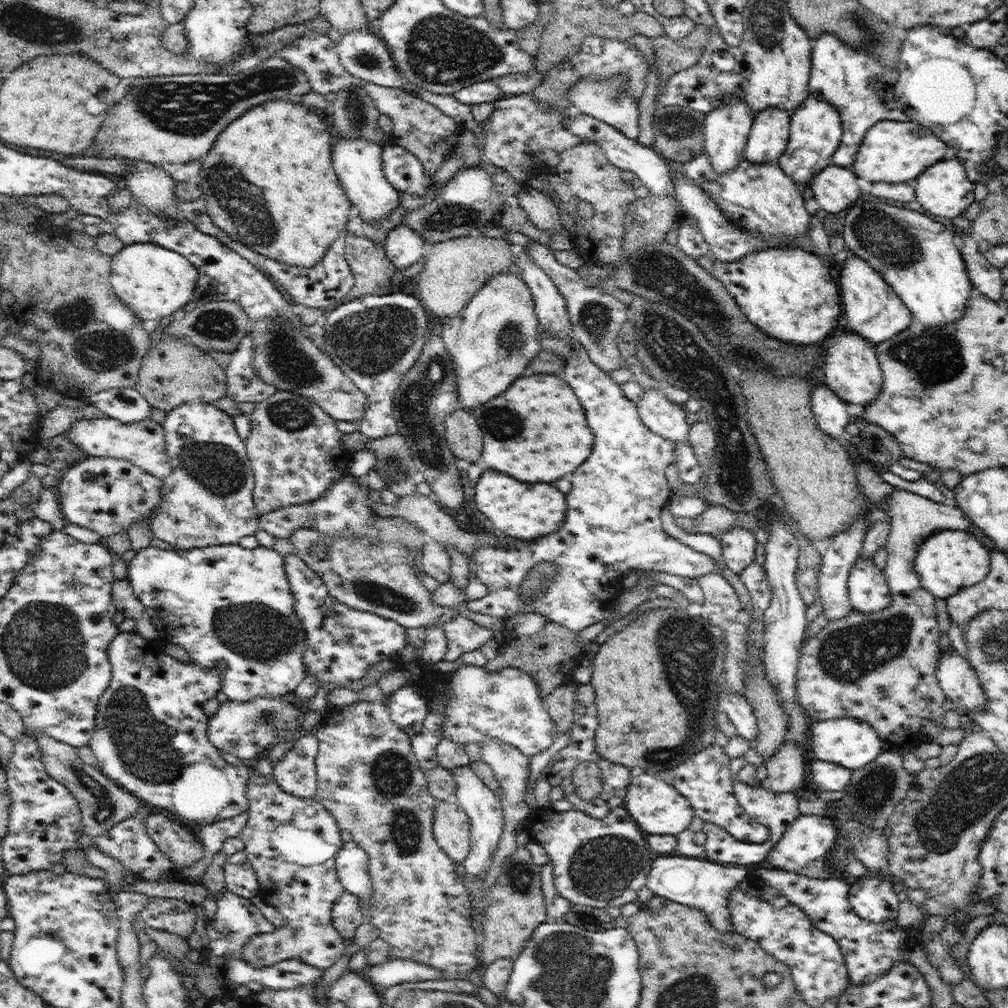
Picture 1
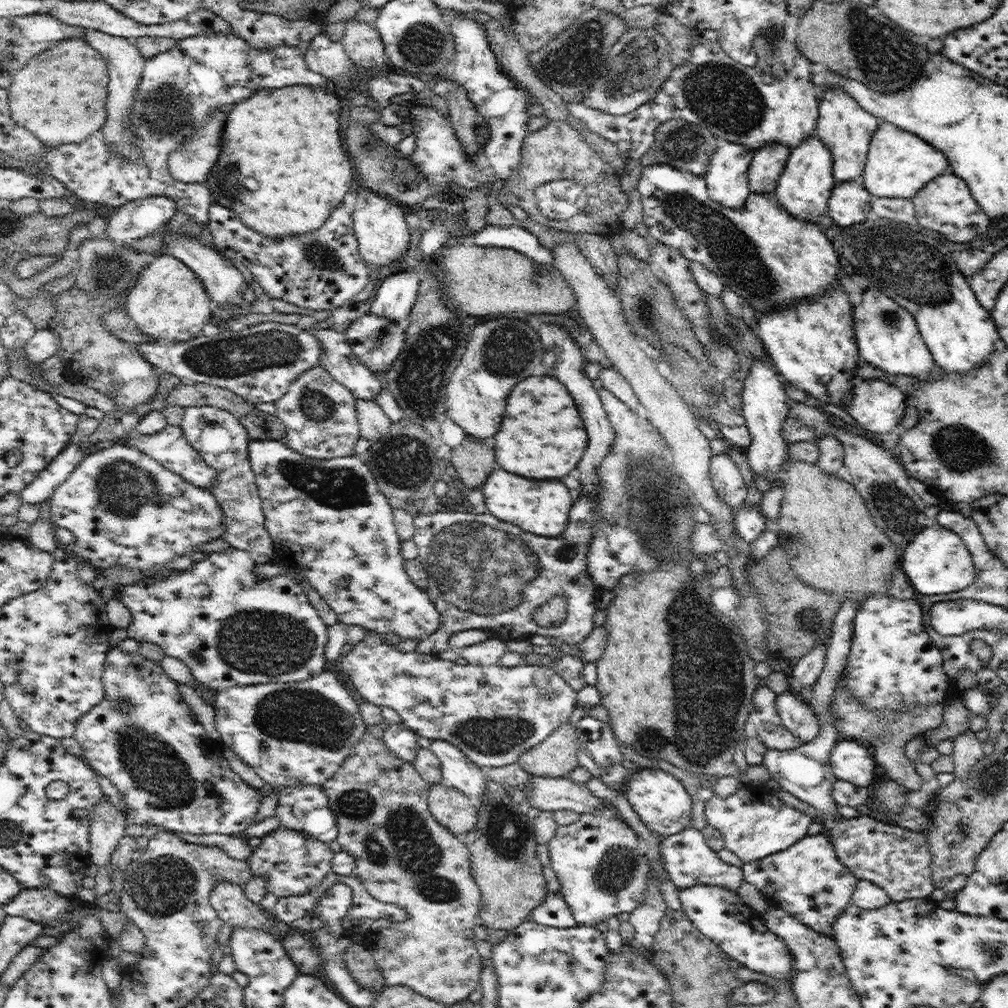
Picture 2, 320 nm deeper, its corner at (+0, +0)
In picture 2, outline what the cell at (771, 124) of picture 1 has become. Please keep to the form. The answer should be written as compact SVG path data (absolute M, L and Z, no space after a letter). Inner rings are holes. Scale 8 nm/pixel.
M769 142L757 148L748 171L750 192L775 192L790 153L791 149L779 142Z

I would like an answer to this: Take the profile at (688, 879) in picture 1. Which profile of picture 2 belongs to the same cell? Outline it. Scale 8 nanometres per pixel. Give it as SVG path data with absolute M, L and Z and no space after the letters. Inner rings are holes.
M698 884L680 889L679 899L683 911L697 926L699 933L711 938L728 956L754 972L791 982L793 954L778 934L764 928L760 913L746 905L737 891L719 884Z

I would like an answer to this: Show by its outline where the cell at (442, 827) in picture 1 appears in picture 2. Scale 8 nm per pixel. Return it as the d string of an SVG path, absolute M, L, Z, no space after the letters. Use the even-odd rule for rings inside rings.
M432 784L427 804L432 816L452 834L463 838L474 830L478 807L460 790L442 784Z

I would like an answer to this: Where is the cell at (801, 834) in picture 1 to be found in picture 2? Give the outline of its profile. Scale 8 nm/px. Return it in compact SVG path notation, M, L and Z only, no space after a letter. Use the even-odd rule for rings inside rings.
M825 834L806 835L786 850L751 861L741 868L744 880L759 890L769 906L784 909L812 930L831 936L833 924L851 903L859 878L838 860Z

